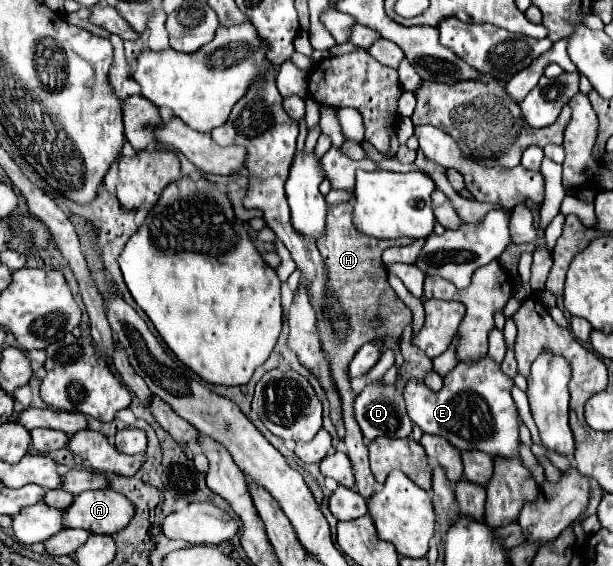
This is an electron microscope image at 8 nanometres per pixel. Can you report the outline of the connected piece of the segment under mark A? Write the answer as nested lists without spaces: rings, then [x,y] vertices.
[[[87,490],[75,496],[73,506],[63,510],[65,528],[83,528],[93,534],[115,534],[133,518],[133,504],[115,490]]]

